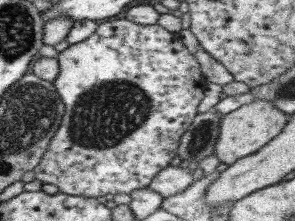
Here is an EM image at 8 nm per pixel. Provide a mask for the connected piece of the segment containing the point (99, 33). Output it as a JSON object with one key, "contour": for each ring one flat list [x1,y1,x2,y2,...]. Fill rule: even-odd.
{"contour":[[109,19,98,24,98,27,88,35,83,42,70,44,63,51,56,55,59,73,51,82,55,91,60,96,63,103,63,116,59,127,50,138,44,154,39,159,38,164,32,168,34,179,40,183,50,183,55,185,60,193,66,195,82,195,88,198,102,197,103,195,116,195,116,193,132,193,136,189,142,189,154,179,154,176,169,165,170,159,176,156,176,148,181,135,188,129,190,122,194,119,196,106,203,97,207,83,201,75,199,65,195,57,190,54,182,44,177,32,166,31,158,24,140,25,132,23,126,19]]}

